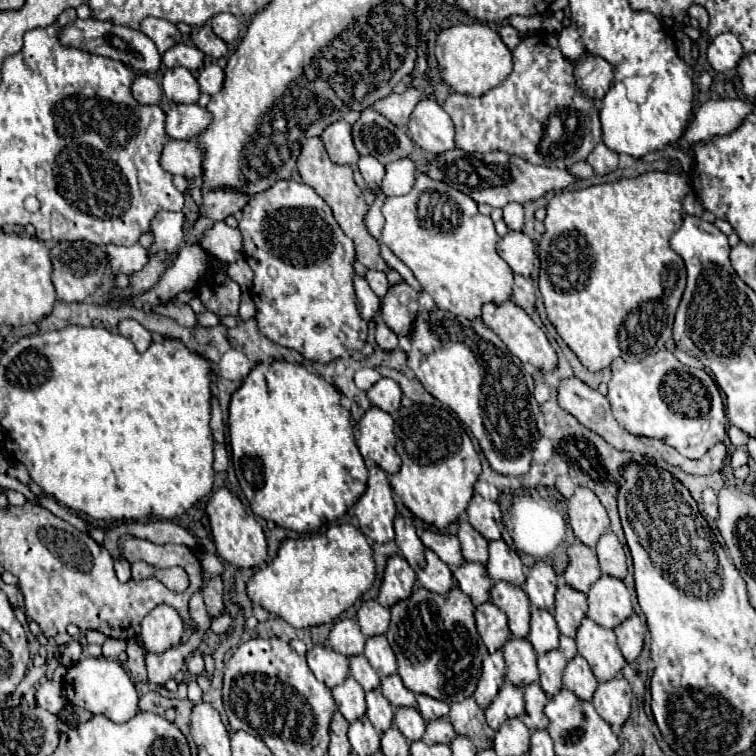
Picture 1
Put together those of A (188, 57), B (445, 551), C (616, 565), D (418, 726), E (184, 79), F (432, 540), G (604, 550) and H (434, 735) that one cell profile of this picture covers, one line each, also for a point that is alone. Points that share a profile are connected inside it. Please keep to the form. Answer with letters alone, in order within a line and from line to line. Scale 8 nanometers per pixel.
A
B F
C G
D
E
H

